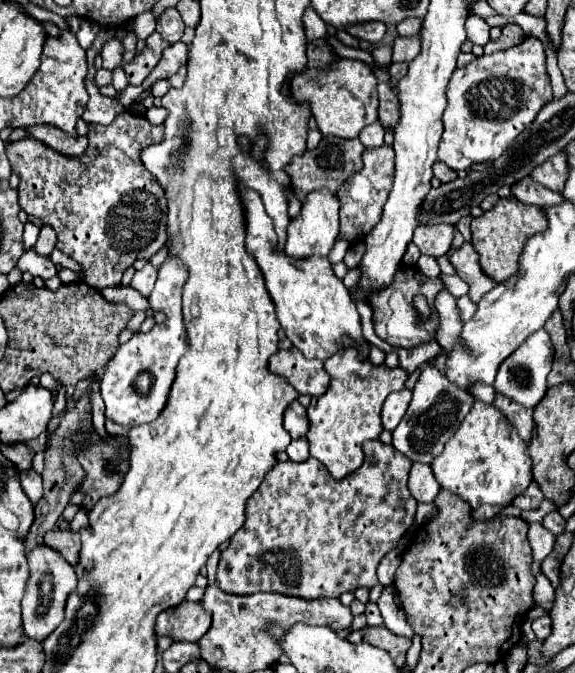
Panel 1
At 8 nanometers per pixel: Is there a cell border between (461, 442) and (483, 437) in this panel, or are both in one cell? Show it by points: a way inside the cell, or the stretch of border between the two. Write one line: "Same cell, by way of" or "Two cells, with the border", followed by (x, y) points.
Same cell, by way of (472, 441)

